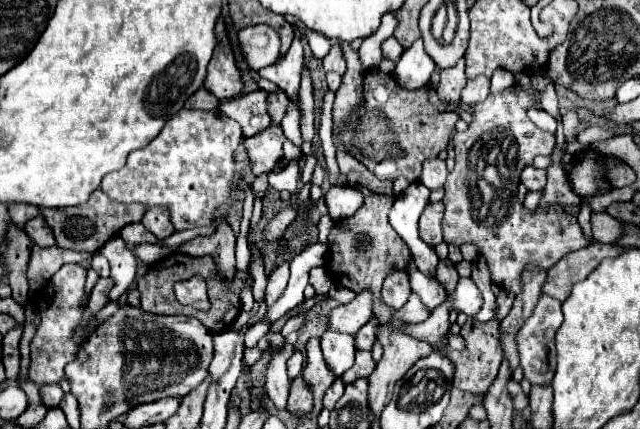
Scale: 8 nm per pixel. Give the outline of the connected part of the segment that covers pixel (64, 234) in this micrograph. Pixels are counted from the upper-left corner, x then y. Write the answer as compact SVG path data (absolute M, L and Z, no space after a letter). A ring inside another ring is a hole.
M94 191L90 201L84 205L76 205L76 207L62 207L62 209L42 209L42 215L46 219L46 223L54 229L54 237L56 237L56 245L62 249L72 249L72 251L88 251L88 253L96 253L102 249L102 245L106 241L110 241L112 237L116 237L120 233L120 229L128 223L136 223L142 219L146 207L142 203L118 203L112 201L110 197L106 197L104 191Z

